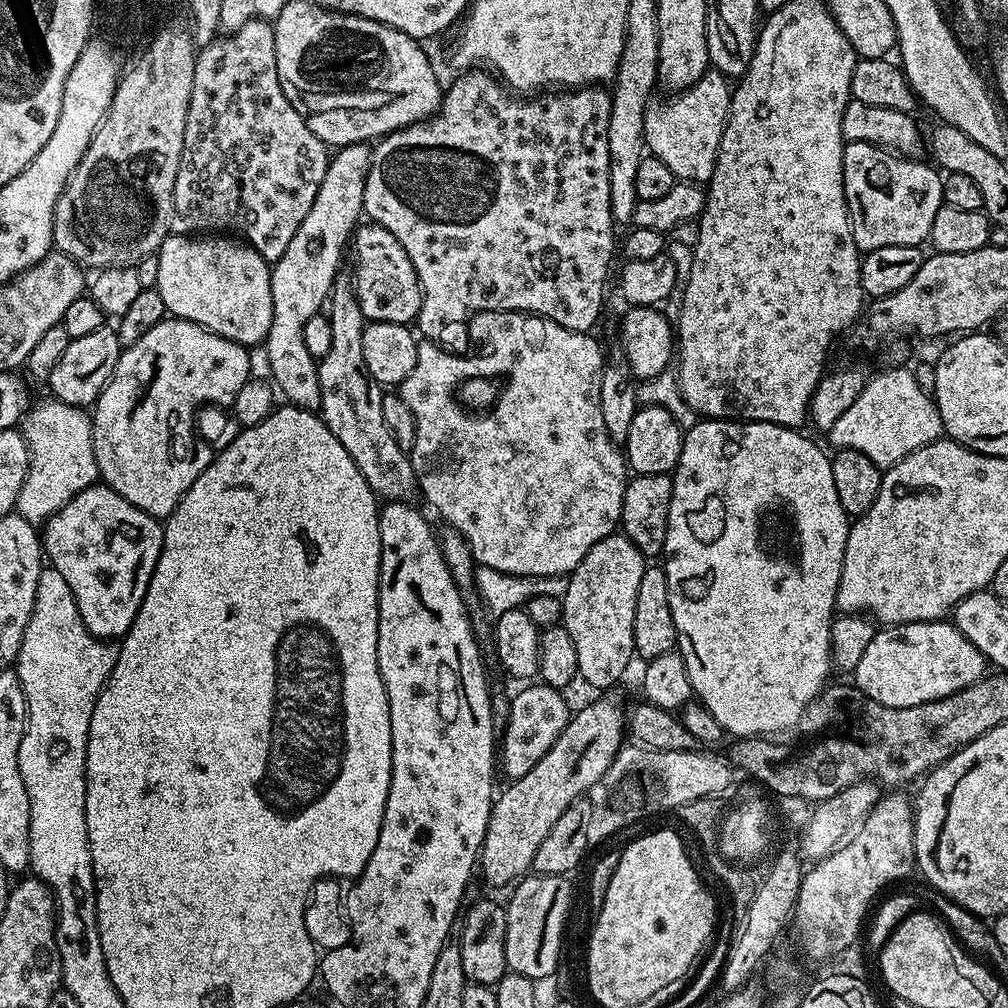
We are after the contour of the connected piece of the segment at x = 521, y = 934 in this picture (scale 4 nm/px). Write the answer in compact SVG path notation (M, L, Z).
M528 874L511 889L512 897L506 900L504 910L506 962L511 971L537 982L543 982L555 973L562 960L560 939L564 936L564 919L568 916L568 903L572 900L572 888L568 882L562 876Z

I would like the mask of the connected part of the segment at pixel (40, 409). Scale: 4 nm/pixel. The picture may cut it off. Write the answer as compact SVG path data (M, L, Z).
M48 398L45 404L40 404L35 408L36 405L22 420L24 440L28 444L29 465L24 485L16 499L15 511L30 523L40 526L49 516L62 510L62 506L66 506L66 502L70 502L70 498L82 494L82 490L97 483L100 471L96 465L94 446L92 445L92 418L83 407Z

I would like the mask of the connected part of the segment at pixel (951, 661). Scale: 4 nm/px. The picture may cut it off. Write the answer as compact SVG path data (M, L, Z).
M947 619L927 620L893 624L876 631L858 662L854 684L874 702L882 702L882 706L905 708L946 698L978 682L985 672L983 654L956 629L955 624Z

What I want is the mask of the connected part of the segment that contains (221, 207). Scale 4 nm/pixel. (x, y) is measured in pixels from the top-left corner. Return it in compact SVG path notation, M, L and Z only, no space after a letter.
M247 20L235 32L217 35L196 53L182 158L178 162L178 178L174 178L171 231L235 234L258 250L264 260L274 262L286 254L290 238L298 234L302 218L310 214L318 186L322 186L322 178L326 178L329 159L329 145L316 137L314 130L306 126L302 114L290 106L290 98L282 94L272 24L266 20Z

